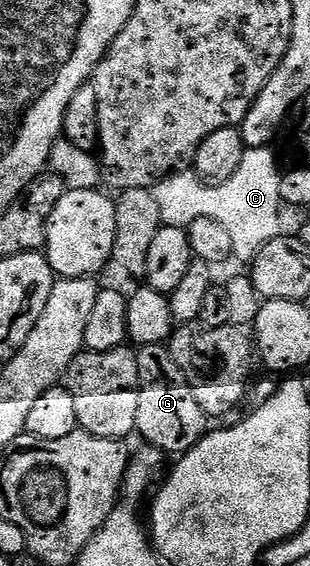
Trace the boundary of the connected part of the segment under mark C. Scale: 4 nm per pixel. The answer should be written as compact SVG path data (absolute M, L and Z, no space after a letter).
M256 146L245 149L242 164L238 164L238 172L226 180L226 184L207 186L191 169L181 170L163 178L151 187L154 200L158 200L160 221L165 226L185 229L194 220L218 220L226 233L230 235L232 253L244 264L251 263L258 251L270 244L270 240L281 237L280 210L280 175L282 166L276 163L275 149Z

